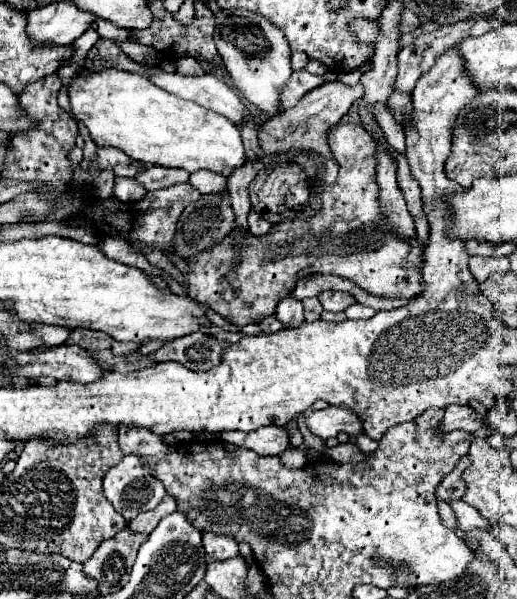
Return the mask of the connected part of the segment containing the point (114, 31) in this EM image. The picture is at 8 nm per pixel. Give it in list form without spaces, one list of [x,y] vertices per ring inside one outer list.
[[[97,18],[94,25],[95,28],[99,26],[99,35],[103,39],[115,40],[116,42],[129,42],[133,40],[128,30],[118,28],[107,20]]]

